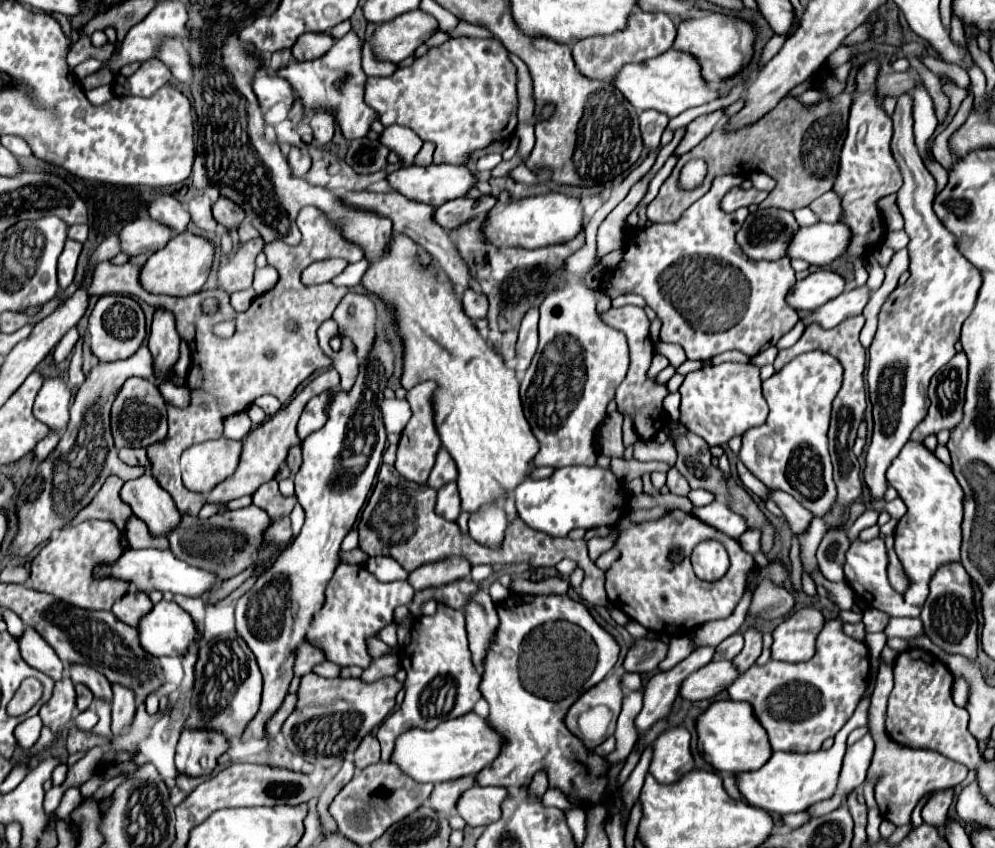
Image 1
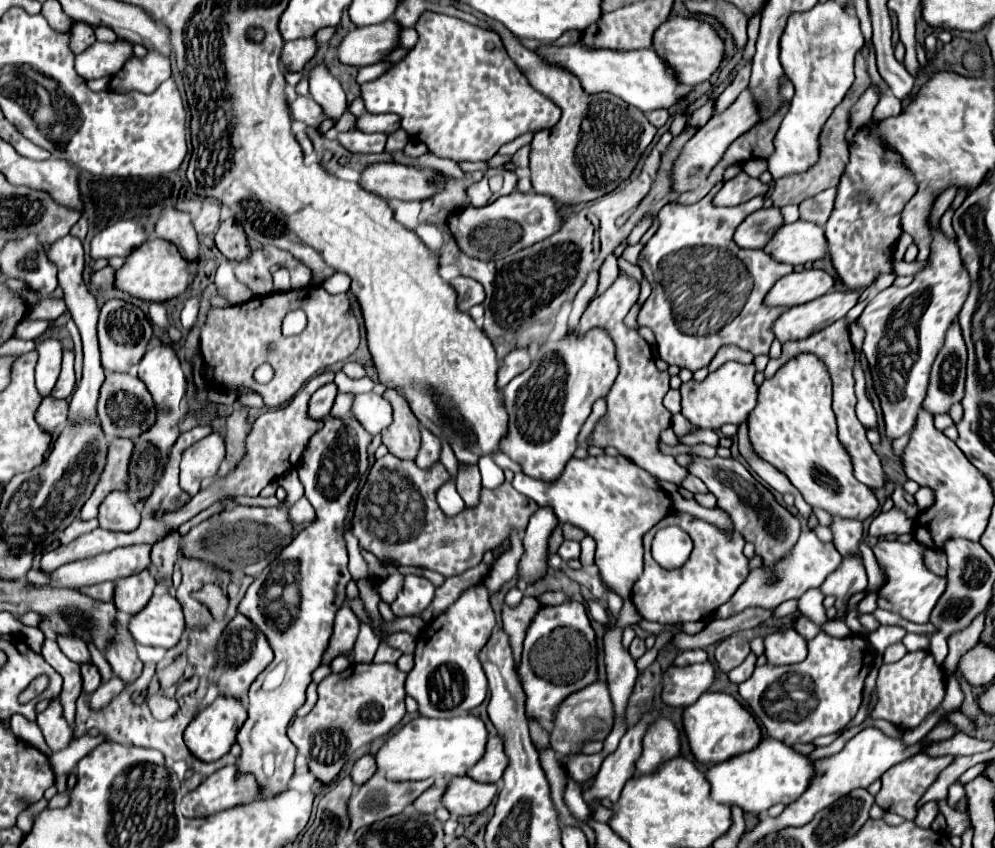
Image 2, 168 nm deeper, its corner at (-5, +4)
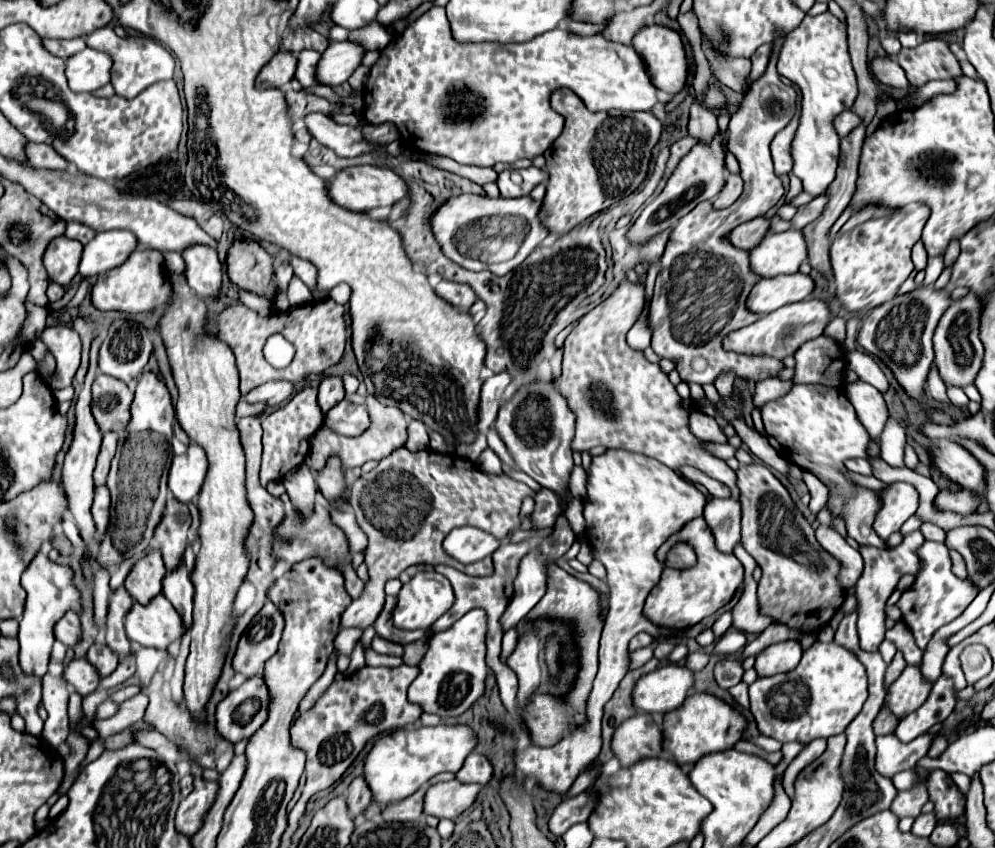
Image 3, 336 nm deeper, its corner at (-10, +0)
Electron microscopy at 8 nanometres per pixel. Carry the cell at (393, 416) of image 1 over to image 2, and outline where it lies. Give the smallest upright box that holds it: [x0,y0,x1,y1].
[351,394,393,434]

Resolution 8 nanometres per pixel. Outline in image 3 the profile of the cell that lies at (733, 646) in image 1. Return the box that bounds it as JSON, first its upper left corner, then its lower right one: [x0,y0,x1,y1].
[714,656,744,690]

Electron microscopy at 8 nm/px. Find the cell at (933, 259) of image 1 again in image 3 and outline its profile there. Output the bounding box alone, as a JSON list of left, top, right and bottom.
[858,286,950,400]

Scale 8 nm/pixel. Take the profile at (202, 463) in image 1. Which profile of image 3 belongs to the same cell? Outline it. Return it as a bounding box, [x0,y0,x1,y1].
[168,444,208,504]

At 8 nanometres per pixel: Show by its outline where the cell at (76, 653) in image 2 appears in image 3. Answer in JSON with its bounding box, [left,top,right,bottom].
[54,610,80,646]

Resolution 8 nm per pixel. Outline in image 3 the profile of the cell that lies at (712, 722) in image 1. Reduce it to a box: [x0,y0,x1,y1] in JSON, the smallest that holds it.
[662,694,746,770]

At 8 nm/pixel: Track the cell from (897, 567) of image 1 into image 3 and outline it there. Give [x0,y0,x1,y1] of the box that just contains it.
[950,552,968,578]

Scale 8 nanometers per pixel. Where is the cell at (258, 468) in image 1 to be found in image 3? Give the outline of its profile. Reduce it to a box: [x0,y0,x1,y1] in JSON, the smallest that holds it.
[260,388,324,486]

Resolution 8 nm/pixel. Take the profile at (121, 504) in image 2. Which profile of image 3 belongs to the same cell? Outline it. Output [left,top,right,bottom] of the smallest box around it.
[92,488,110,536]

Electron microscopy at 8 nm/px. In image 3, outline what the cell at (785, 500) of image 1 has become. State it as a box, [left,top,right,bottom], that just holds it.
[856,530,924,652]

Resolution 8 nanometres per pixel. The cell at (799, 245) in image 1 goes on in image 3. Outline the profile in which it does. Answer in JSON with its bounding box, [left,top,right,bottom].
[750,230,806,278]

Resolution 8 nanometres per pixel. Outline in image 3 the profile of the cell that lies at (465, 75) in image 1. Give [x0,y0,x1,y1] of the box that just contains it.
[364,6,658,166]

